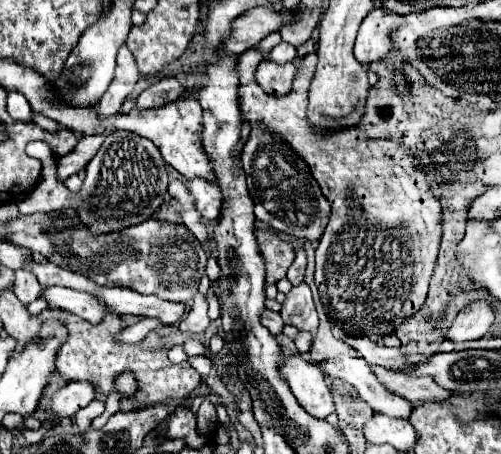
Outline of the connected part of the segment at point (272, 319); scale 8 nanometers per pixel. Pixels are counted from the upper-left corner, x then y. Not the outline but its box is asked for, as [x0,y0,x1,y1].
[261,310,283,334]

